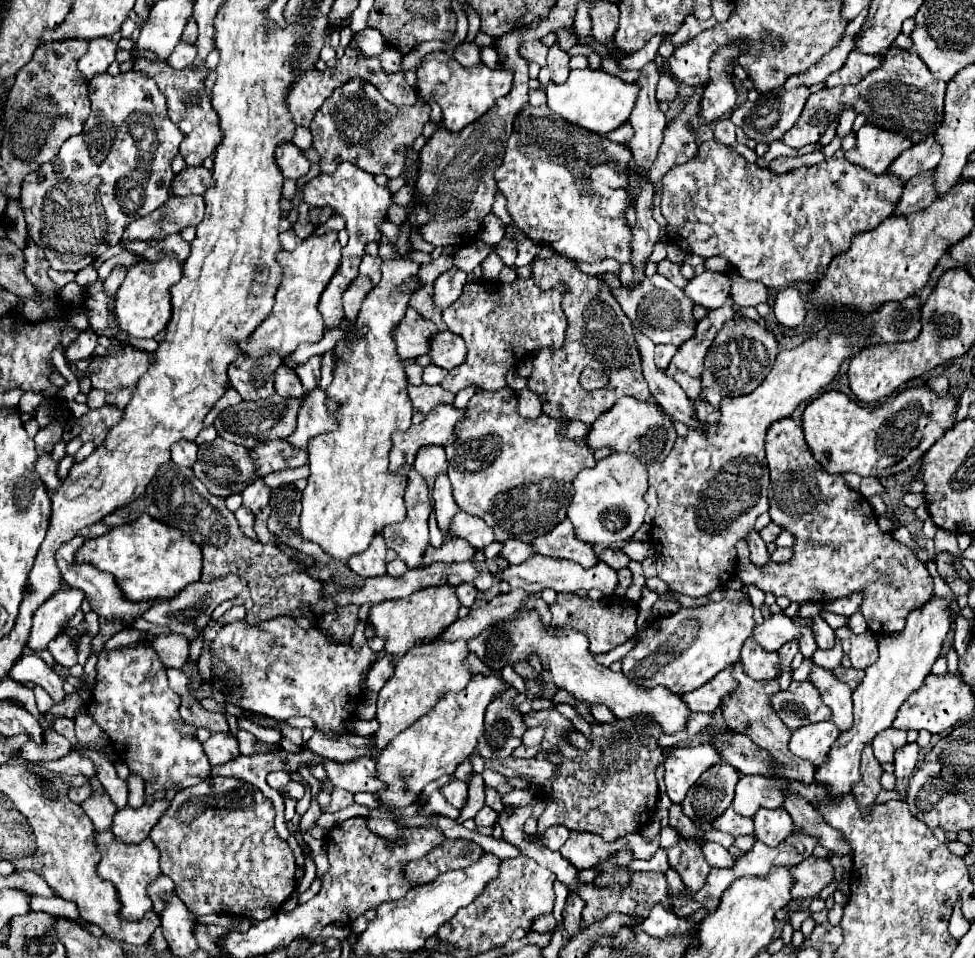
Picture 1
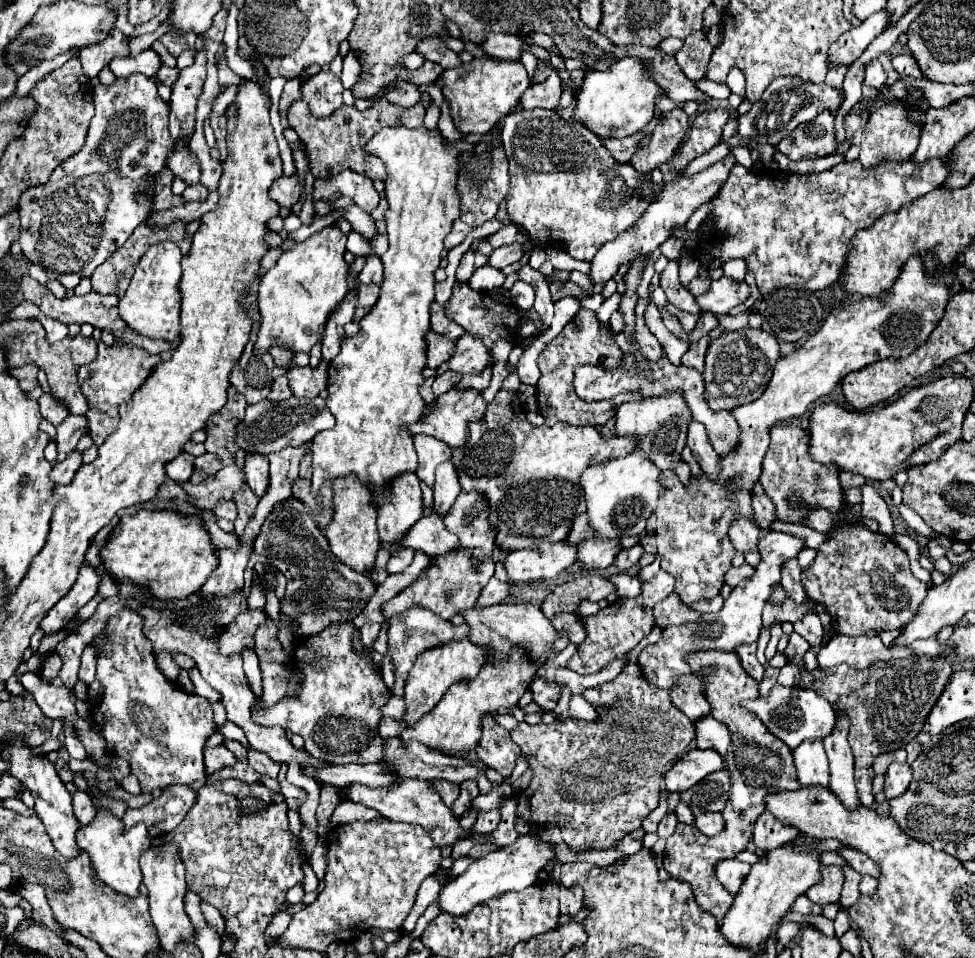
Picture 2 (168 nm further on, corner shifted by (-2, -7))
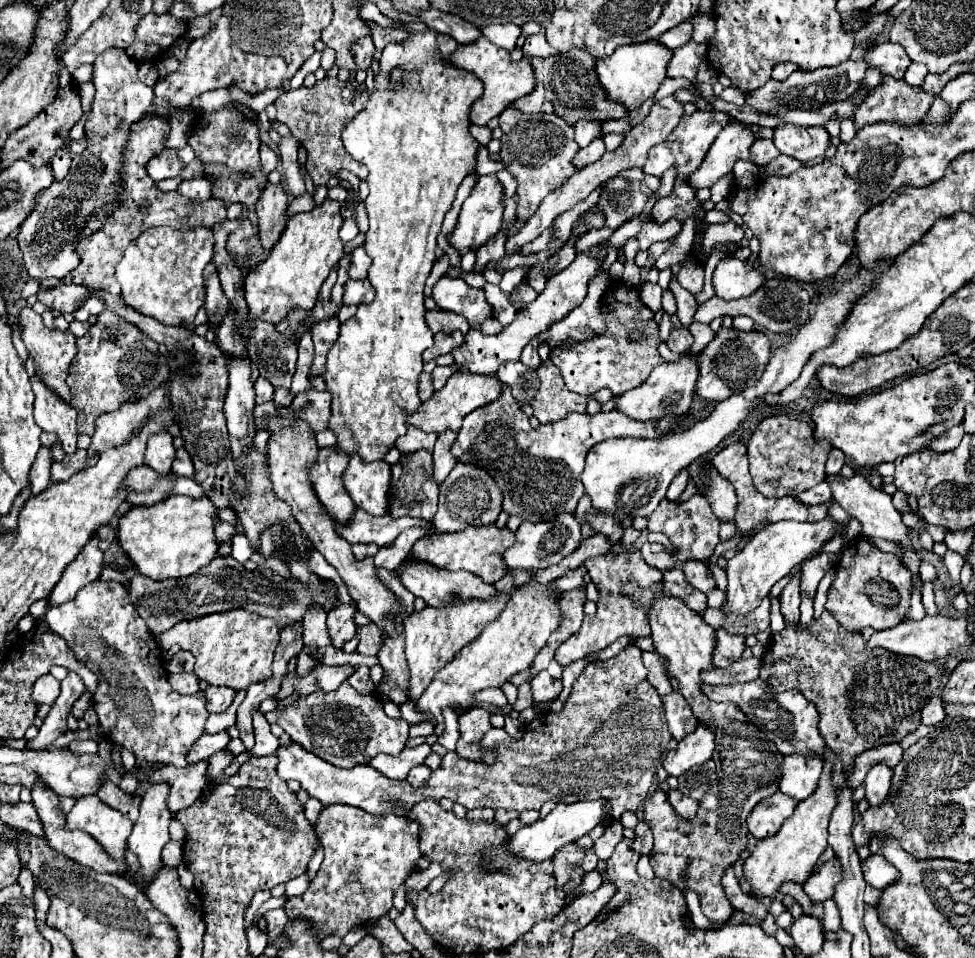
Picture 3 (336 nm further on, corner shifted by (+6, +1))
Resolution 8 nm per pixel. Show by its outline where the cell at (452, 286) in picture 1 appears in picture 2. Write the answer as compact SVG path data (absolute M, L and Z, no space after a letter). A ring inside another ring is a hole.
M467 250L461 258L461 264L457 268L457 282L467 282L471 278L471 274L487 264L487 256L477 252L477 250Z

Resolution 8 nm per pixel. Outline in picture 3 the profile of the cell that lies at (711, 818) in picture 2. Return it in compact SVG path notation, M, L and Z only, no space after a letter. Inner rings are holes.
M669 790L667 796L669 796L669 802L673 804L675 812L677 812L681 818L685 818L685 820L695 818L699 804L697 804L693 798L685 798L679 790Z

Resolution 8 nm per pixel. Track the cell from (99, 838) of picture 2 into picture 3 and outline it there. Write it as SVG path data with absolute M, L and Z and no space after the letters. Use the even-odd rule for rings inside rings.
M97 796L79 798L73 810L67 814L65 824L69 830L83 830L91 834L115 860L125 860L131 826L133 822L127 816L101 802Z

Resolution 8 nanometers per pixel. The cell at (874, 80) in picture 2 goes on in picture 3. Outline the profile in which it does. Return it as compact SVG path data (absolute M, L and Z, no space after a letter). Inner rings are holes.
M883 42L869 48L865 52L865 62L867 62L867 68L879 70L881 76L893 76L897 80L903 78L907 66L911 64L905 50L893 42Z

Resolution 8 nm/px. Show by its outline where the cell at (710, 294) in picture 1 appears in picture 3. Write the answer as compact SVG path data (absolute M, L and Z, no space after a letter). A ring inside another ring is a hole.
M725 258L713 272L715 296L723 300L737 300L751 296L765 282L765 274L757 268L747 266L737 258Z

